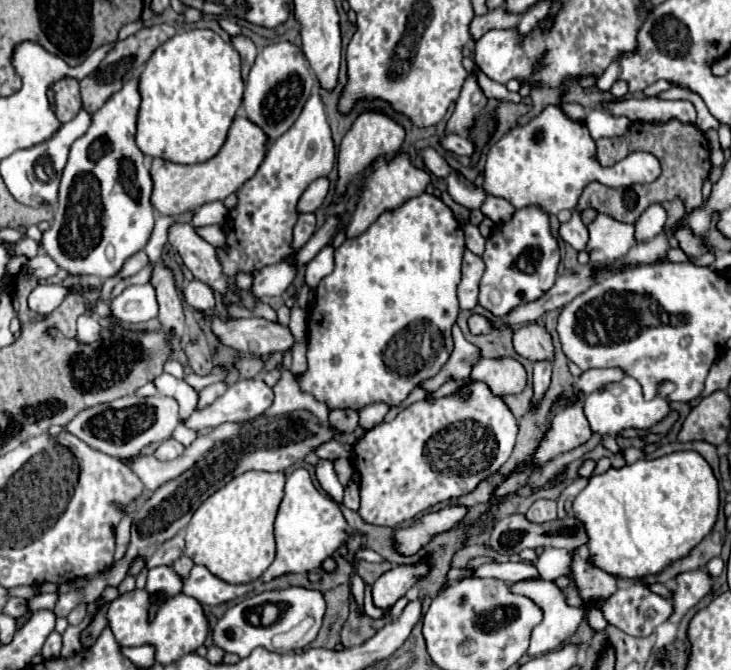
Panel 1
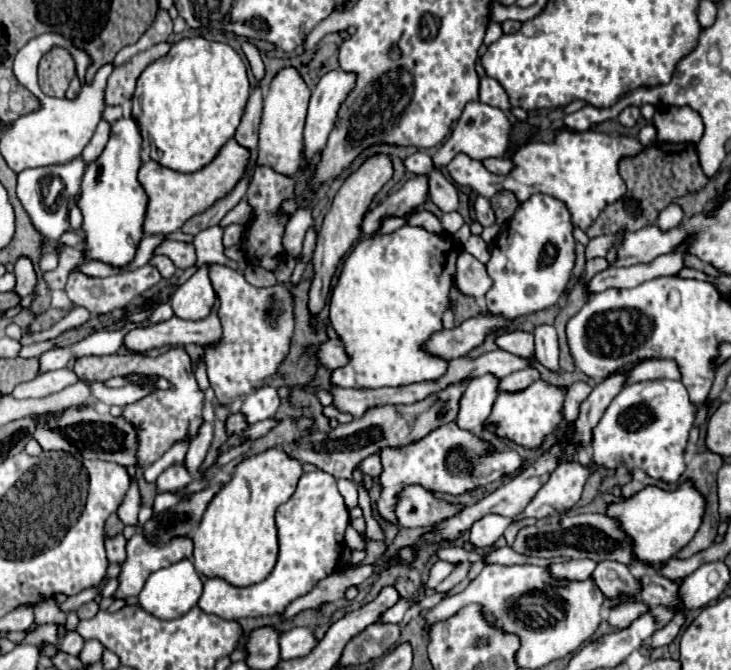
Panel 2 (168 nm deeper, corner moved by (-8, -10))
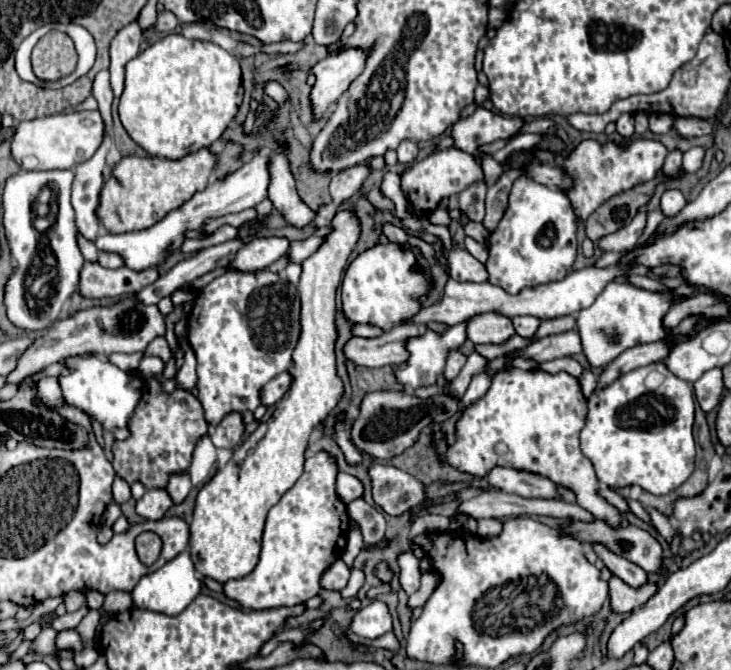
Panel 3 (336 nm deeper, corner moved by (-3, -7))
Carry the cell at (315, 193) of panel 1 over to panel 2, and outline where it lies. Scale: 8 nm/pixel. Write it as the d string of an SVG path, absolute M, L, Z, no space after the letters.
M299 208L293 218L289 218L285 234L283 234L283 248L285 254L299 258L301 254L301 244L303 244L303 236L309 230L309 226L313 224L311 218L311 210L309 208Z

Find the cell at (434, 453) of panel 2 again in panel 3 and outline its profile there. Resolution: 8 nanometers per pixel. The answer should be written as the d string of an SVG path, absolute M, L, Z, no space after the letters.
M494 467L486 475L486 481L506 493L516 493L522 497L542 497L542 499L558 497L558 491L548 477L526 469Z

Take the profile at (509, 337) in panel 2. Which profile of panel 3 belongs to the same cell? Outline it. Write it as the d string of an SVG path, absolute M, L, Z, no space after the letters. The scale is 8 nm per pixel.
M484 313L484 315L472 317L466 331L476 345L478 343L500 345L500 343L506 343L516 333L512 321L498 313Z

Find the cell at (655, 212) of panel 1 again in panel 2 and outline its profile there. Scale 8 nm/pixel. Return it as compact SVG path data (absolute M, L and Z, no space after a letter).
M669 204L657 218L657 226L661 230L671 230L683 222L683 210L677 204Z

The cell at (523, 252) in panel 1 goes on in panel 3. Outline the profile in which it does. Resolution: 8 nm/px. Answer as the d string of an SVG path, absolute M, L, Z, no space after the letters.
M530 177L516 179L508 209L488 239L488 281L510 295L550 281L562 281L576 259L576 227L574 209L562 191L534 183Z

